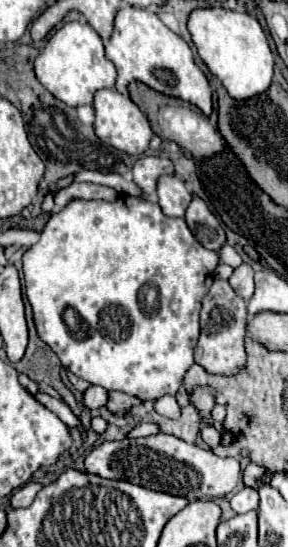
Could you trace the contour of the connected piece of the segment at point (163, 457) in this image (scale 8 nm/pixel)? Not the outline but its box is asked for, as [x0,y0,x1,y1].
[85,433,241,497]

